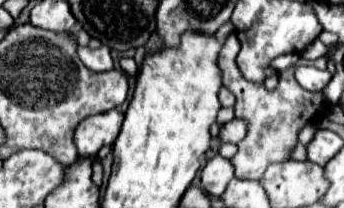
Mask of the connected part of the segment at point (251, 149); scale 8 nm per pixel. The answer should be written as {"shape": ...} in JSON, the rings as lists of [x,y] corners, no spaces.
{"shape":[[[232,33],[222,51],[218,65],[222,69],[222,83],[236,95],[236,117],[244,119],[248,125],[246,137],[238,143],[238,153],[230,159],[232,165],[236,167],[236,177],[240,179],[262,179],[264,171],[272,163],[282,163],[288,161],[294,147],[298,145],[298,133],[312,121],[312,117],[322,117],[326,115],[328,103],[322,91],[306,91],[298,85],[294,79],[294,67],[286,69],[280,73],[278,87],[268,91],[264,83],[250,83],[240,75],[240,69],[236,67],[236,57],[241,49],[240,41],[236,33]]]}

